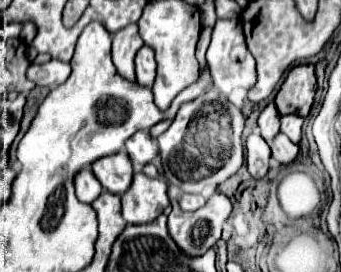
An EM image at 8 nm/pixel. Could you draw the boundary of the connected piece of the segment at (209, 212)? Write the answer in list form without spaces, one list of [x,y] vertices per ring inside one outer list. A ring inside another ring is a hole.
[[[214,192],[196,212],[182,212],[176,204],[168,216],[170,236],[190,256],[200,256],[212,248],[222,234],[222,224],[232,214],[232,202],[224,192]]]

